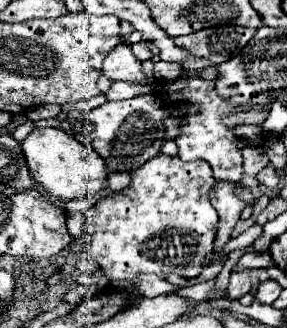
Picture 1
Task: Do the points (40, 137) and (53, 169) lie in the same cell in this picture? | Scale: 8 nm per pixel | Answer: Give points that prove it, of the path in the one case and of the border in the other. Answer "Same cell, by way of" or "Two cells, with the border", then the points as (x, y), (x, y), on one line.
Same cell, by way of (51, 152)

